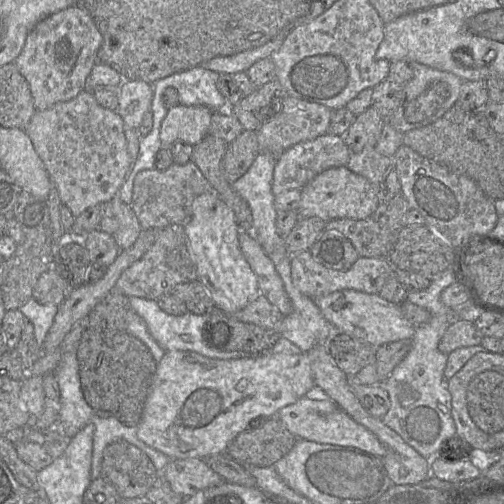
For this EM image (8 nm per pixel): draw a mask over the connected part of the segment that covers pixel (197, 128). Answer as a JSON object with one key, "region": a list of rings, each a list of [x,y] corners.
{"region":[[[179,103],[168,109],[161,124],[162,146],[170,147],[178,141],[193,146],[198,144],[209,134],[213,113],[213,110],[203,105],[186,106]]]}

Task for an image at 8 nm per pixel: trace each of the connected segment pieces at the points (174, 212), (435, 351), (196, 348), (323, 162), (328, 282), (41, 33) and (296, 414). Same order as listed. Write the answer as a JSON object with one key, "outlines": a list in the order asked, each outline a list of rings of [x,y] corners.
{"outlines":[[[[193,161],[186,164],[173,163],[164,171],[153,168],[142,170],[136,175],[131,207],[143,230],[185,224],[192,215],[192,204],[195,198],[210,191],[214,191],[212,185]]],[[[448,269],[431,280],[426,289],[408,293],[407,302],[426,309],[431,314],[431,319],[427,323],[415,325],[411,349],[389,377],[379,383],[390,399],[390,409],[381,420],[424,458],[438,454],[447,455],[449,449],[455,446],[453,441],[456,427],[452,418],[449,380],[444,376],[448,355],[439,350],[438,344],[453,321],[472,319],[472,309],[470,306],[450,309],[443,304],[441,293],[454,282],[453,272]]],[[[129,297],[129,300],[134,312],[144,320],[152,337],[166,352],[177,350],[193,351],[209,358],[225,360],[254,356],[243,352],[220,350],[205,343],[202,330],[209,314],[198,315],[188,311],[182,315],[172,315],[163,311],[156,300],[141,297]]],[[[329,132],[315,139],[297,143],[277,156],[272,192],[276,196],[288,190],[302,189],[321,172],[329,168],[346,166],[349,157],[350,151],[344,141],[344,137]]],[[[310,250],[291,254],[291,278],[293,285],[304,295],[315,299],[341,290],[355,290],[378,294],[386,280],[394,275],[394,267],[388,259],[359,257],[347,271],[326,268],[312,257]]],[[[76,5],[51,14],[34,26],[13,63],[29,84],[36,110],[45,110],[58,102],[68,101],[84,90],[86,78],[98,62],[97,52],[102,40],[102,35],[90,14]]],[[[311,390],[306,396],[293,404],[289,404],[277,413],[283,425],[298,439],[321,444],[356,447],[378,457],[384,457],[386,448],[381,441],[366,427],[356,422],[335,402],[324,394],[315,394]]]]}

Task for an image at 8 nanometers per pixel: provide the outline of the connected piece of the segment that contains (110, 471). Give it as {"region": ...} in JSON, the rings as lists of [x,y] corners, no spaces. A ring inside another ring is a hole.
{"region":[[[118,439],[103,451],[101,476],[114,485],[122,499],[130,499],[145,496],[161,475],[145,452]]]}

